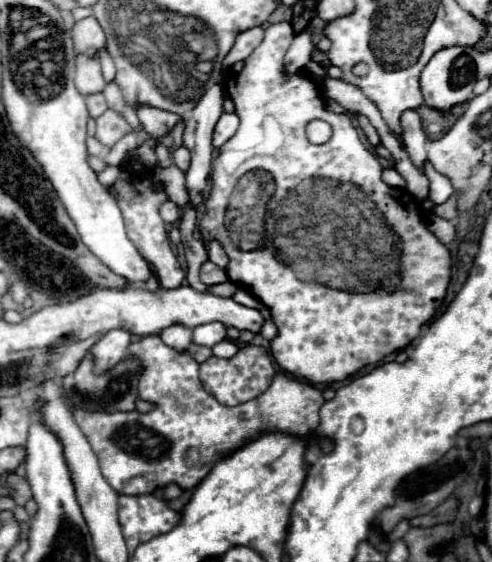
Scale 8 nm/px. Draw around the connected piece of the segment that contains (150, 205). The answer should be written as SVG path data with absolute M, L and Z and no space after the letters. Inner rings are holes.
M127 169L129 179L117 179L111 185L111 191L115 191L115 201L123 211L123 219L125 219L125 227L127 227L127 235L133 241L133 245L141 251L141 255L145 255L145 259L151 263L151 267L157 273L159 285L165 289L173 289L179 287L181 281L185 279L183 269L179 267L179 261L171 249L171 241L169 241L169 233L165 227L165 221L159 215L159 207L169 199L167 193L155 185L153 177L149 171L133 171Z

